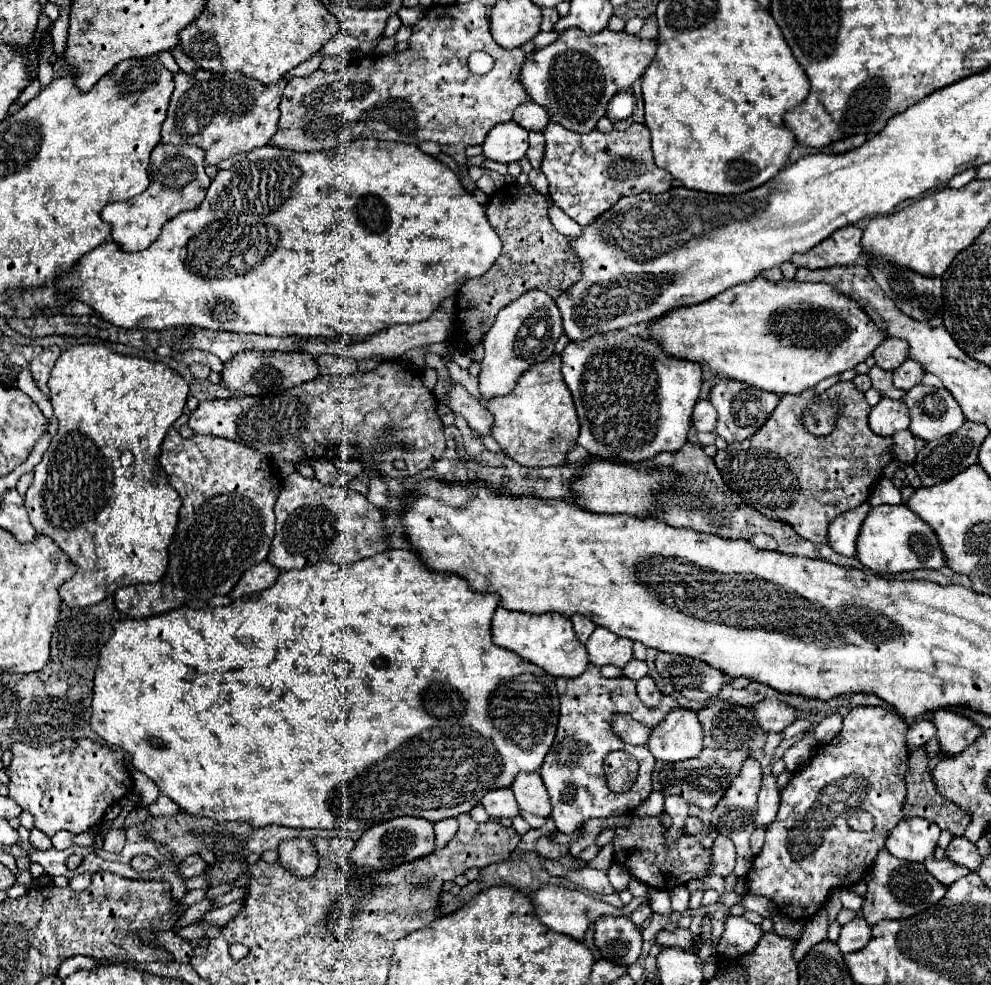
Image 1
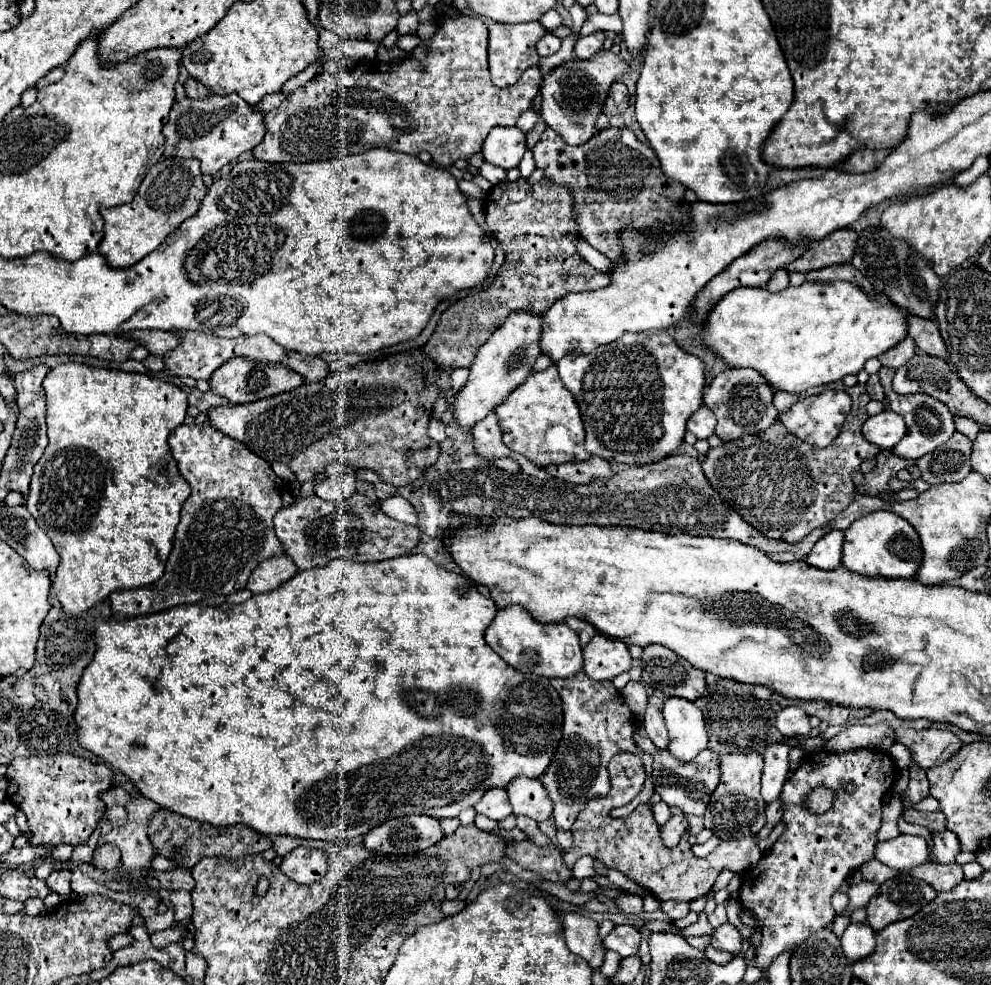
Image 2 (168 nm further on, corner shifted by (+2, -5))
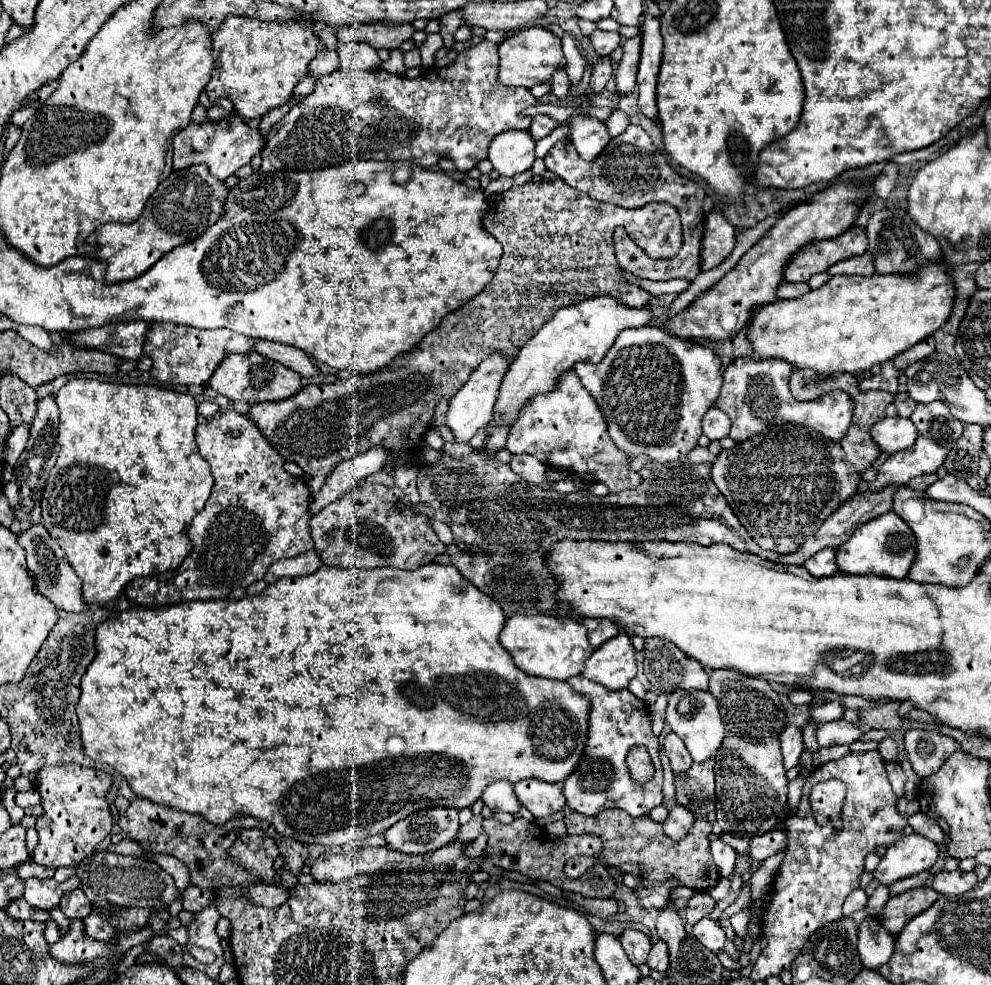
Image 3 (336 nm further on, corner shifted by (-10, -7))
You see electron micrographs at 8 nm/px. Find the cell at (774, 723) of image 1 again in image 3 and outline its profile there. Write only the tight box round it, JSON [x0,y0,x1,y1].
[817,721,863,747]

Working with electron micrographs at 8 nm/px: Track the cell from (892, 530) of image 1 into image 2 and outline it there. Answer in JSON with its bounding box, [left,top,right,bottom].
[843,511,921,579]

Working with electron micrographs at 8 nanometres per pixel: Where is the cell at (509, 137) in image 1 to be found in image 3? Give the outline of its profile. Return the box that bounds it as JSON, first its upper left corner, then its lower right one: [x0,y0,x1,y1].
[489,131,535,177]

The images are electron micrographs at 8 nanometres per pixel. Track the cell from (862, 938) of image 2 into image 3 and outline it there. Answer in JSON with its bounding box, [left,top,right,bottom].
[859,917,895,969]

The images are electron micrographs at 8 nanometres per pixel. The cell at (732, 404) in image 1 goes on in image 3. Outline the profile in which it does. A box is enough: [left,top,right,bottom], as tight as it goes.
[715,357,853,443]

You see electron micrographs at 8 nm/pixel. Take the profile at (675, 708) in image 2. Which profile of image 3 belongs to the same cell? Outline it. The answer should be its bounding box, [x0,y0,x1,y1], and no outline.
[667,689,727,763]

